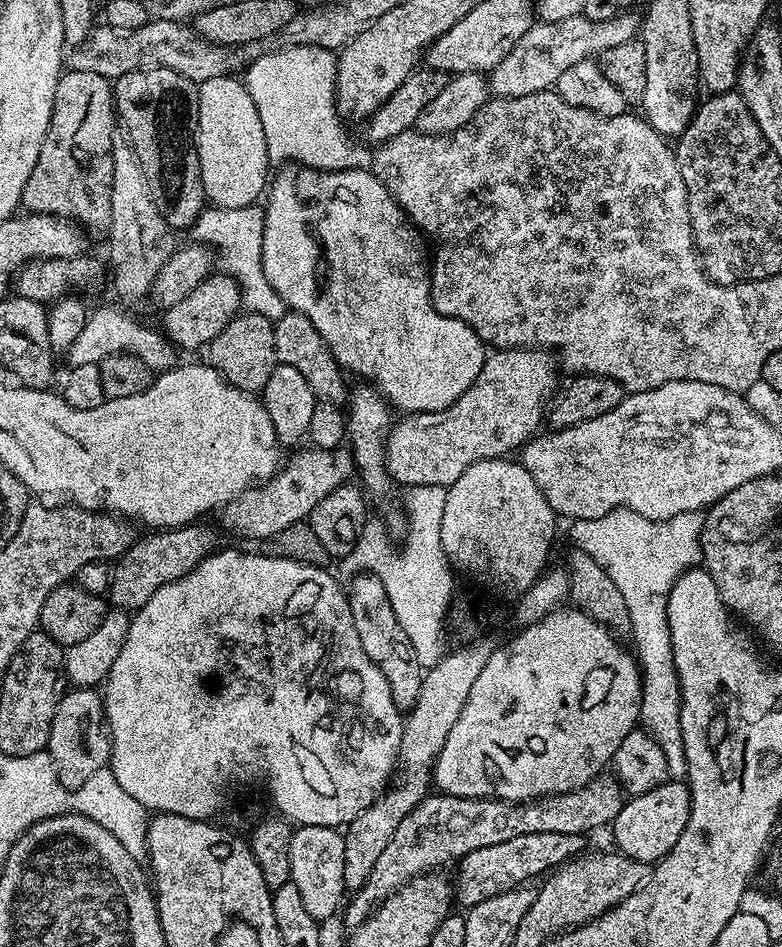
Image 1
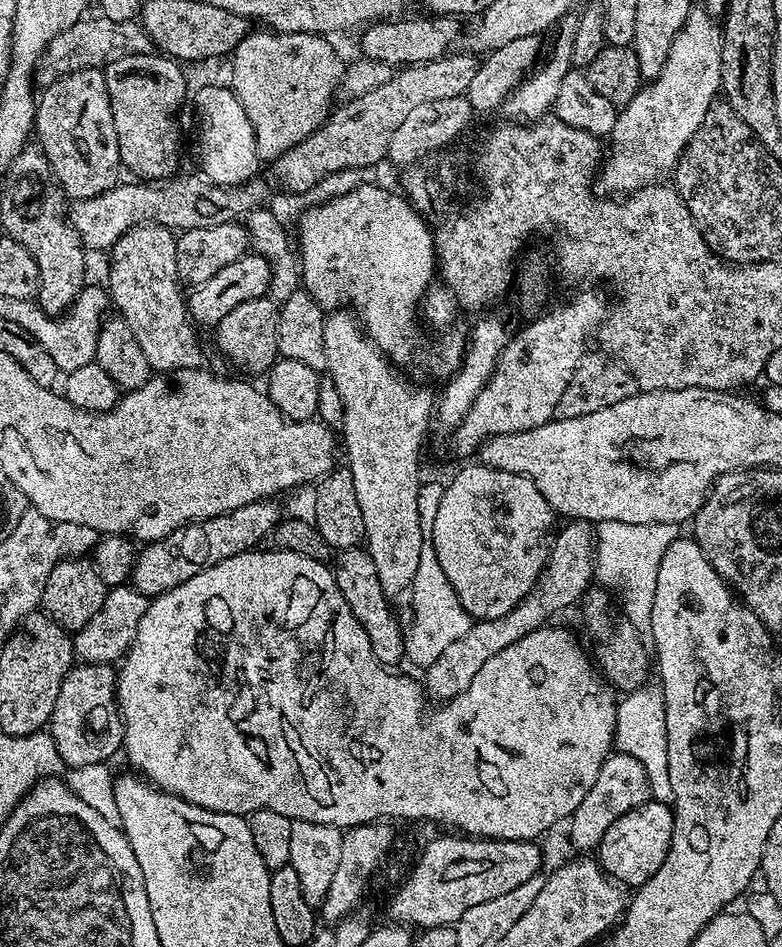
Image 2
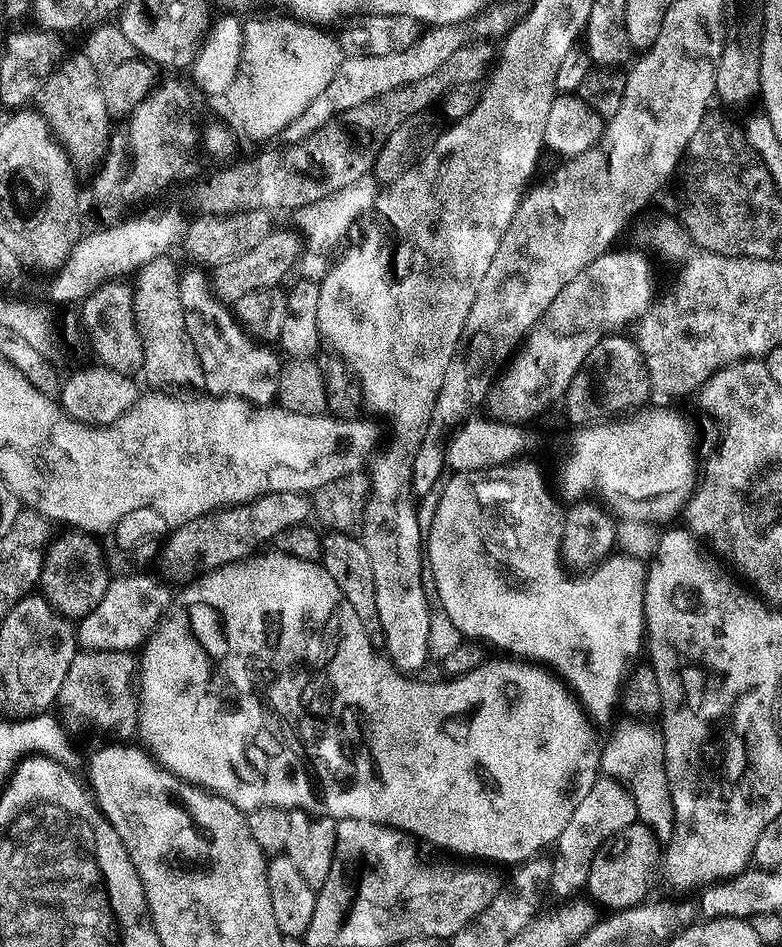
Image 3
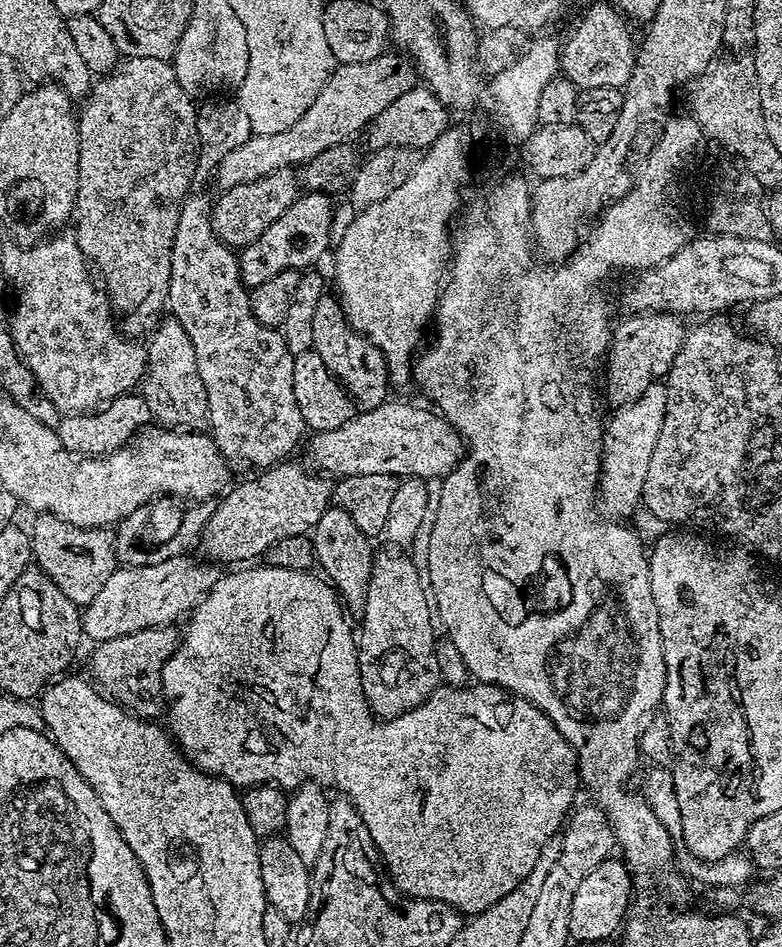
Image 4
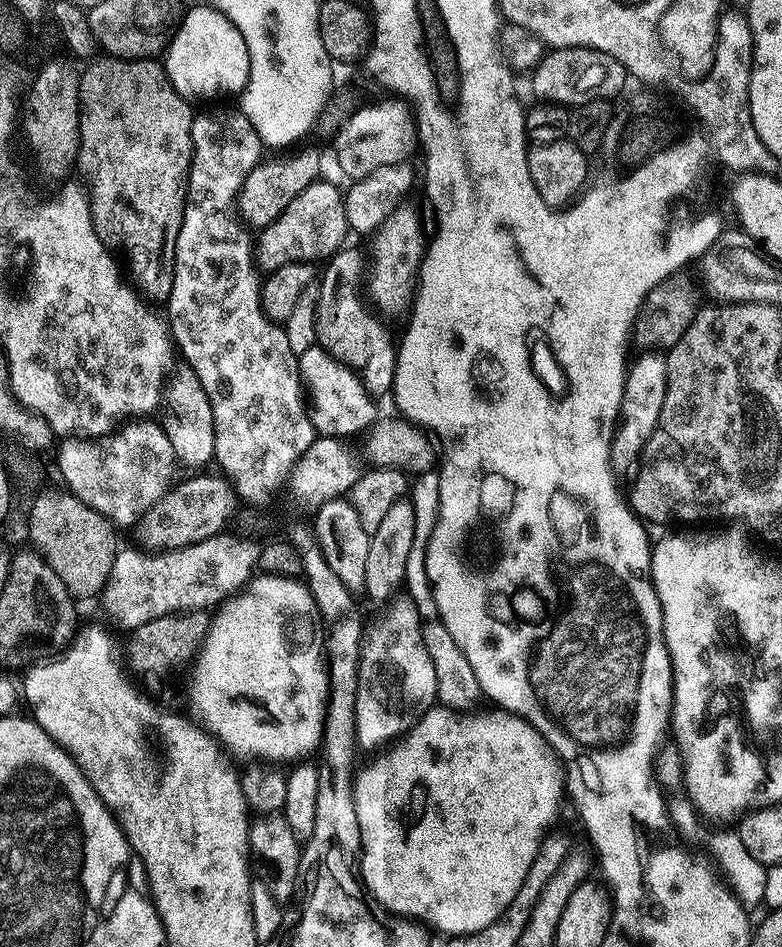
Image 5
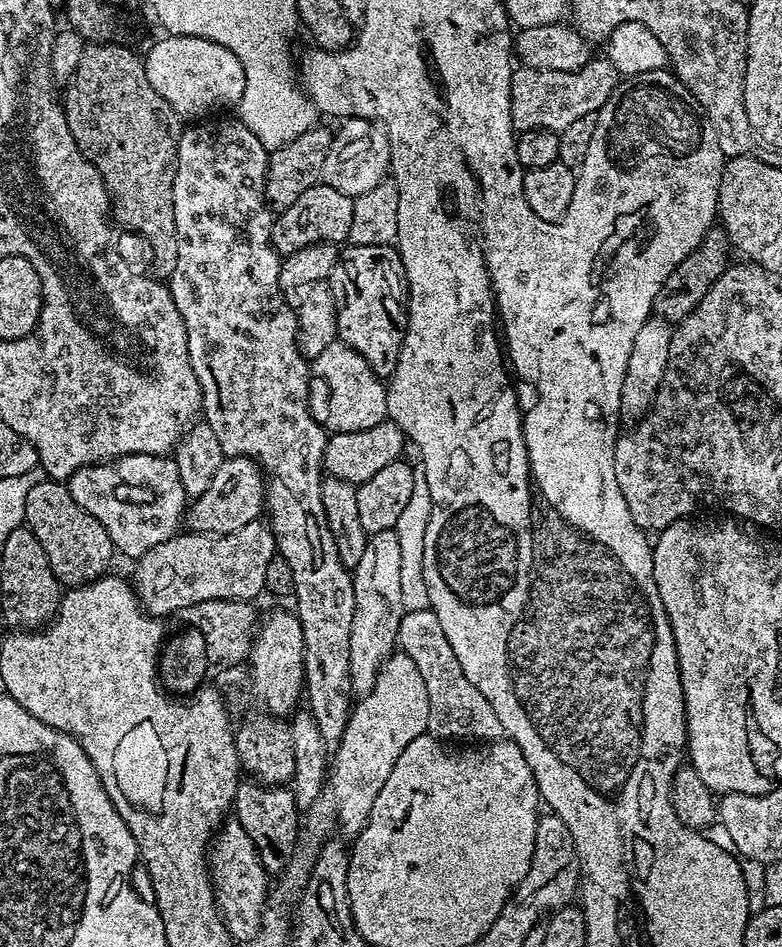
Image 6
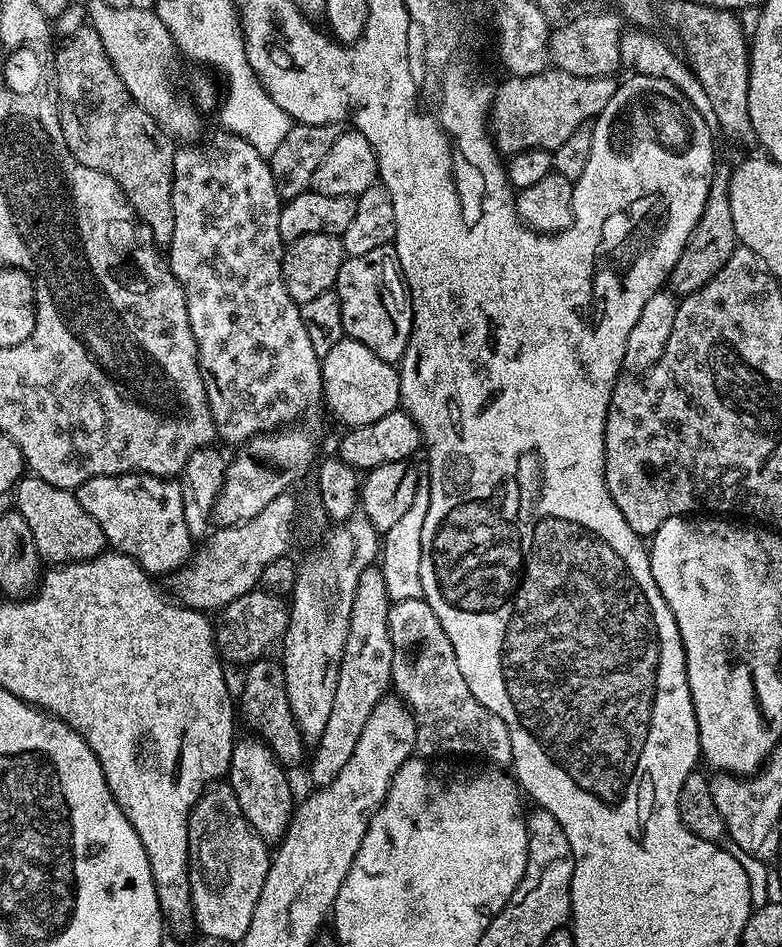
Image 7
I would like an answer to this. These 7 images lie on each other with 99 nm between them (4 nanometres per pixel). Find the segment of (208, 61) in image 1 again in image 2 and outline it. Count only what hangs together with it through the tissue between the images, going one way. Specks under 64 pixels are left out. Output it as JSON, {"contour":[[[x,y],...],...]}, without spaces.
{"contour":[[[103,18],[75,20],[69,28],[62,30],[44,47],[44,54],[34,73],[41,85],[53,84],[61,76],[68,76],[71,72],[81,72],[87,68],[103,69],[109,58],[122,56],[130,52],[150,52],[154,45],[151,38],[144,32],[142,25],[136,20],[126,22],[110,22]]]}

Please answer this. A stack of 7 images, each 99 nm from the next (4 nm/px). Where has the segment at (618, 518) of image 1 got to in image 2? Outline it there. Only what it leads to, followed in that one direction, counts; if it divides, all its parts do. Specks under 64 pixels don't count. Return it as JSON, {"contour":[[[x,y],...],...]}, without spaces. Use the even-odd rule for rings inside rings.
{"contour":[[[603,520],[594,528],[594,576],[603,587],[615,590],[618,600],[624,603],[622,614],[645,638],[652,634],[652,607],[654,606],[654,590],[658,582],[658,566],[662,562],[662,554],[678,539],[678,528],[674,524],[631,524],[630,522],[614,522]],[[659,683],[644,684],[638,690],[627,693],[617,703],[614,748],[615,751],[630,754],[630,758],[638,758],[638,762],[642,762],[642,770],[646,770],[646,778],[650,782],[651,799],[661,800],[666,805],[673,803],[666,758],[666,706],[664,689]]]}

